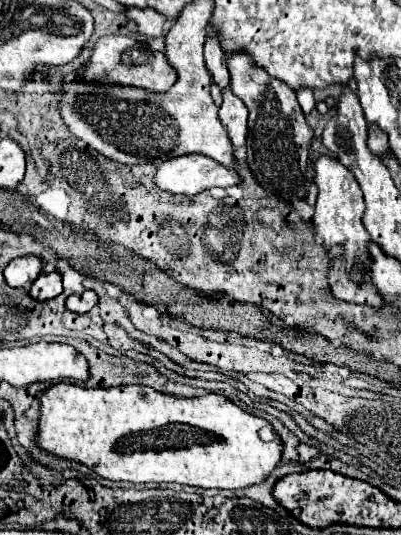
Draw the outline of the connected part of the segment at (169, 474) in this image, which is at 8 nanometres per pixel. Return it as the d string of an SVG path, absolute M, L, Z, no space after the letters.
M57 384L49 388L41 396L41 422L39 422L39 434L37 434L37 444L45 450L51 450L53 454L69 460L77 460L93 468L99 476L109 478L109 480L125 480L125 482L177 482L177 484L189 484L189 486L199 486L199 488L225 488L225 490L237 490L237 488L251 488L255 484L261 484L275 466L281 462L283 454L283 440L273 432L273 426L257 418L245 410L241 410L237 404L233 404L229 398L221 394L207 394L201 398L177 398L169 394L161 394L149 386L117 386L117 388L81 388L73 384Z

